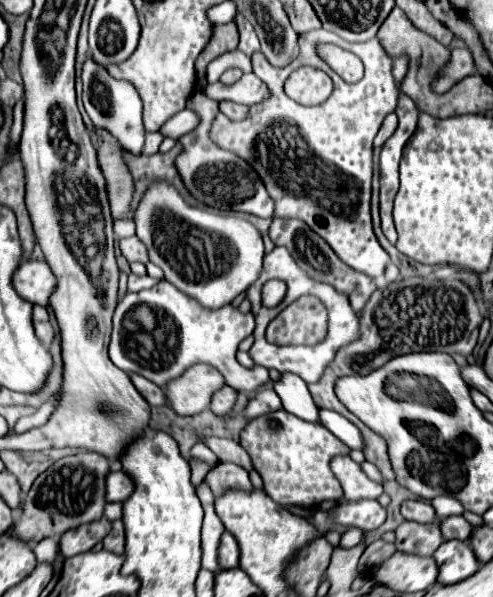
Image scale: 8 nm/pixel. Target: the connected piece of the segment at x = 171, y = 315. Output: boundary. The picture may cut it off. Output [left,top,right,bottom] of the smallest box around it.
[110,280,270,392]

